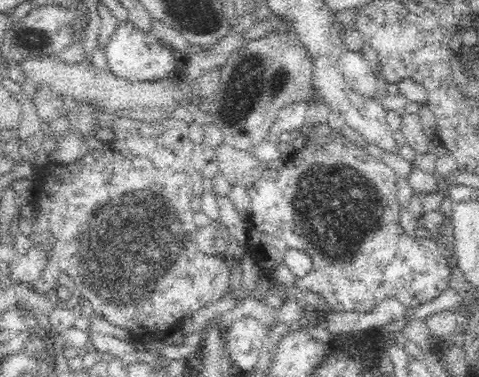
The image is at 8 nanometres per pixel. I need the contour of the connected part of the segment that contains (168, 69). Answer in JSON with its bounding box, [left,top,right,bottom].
[103,20,178,82]

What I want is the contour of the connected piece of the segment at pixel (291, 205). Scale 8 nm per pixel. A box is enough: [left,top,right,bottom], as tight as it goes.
[245,122,451,312]

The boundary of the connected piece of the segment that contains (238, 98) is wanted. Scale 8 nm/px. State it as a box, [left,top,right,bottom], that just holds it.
[208,32,316,154]

